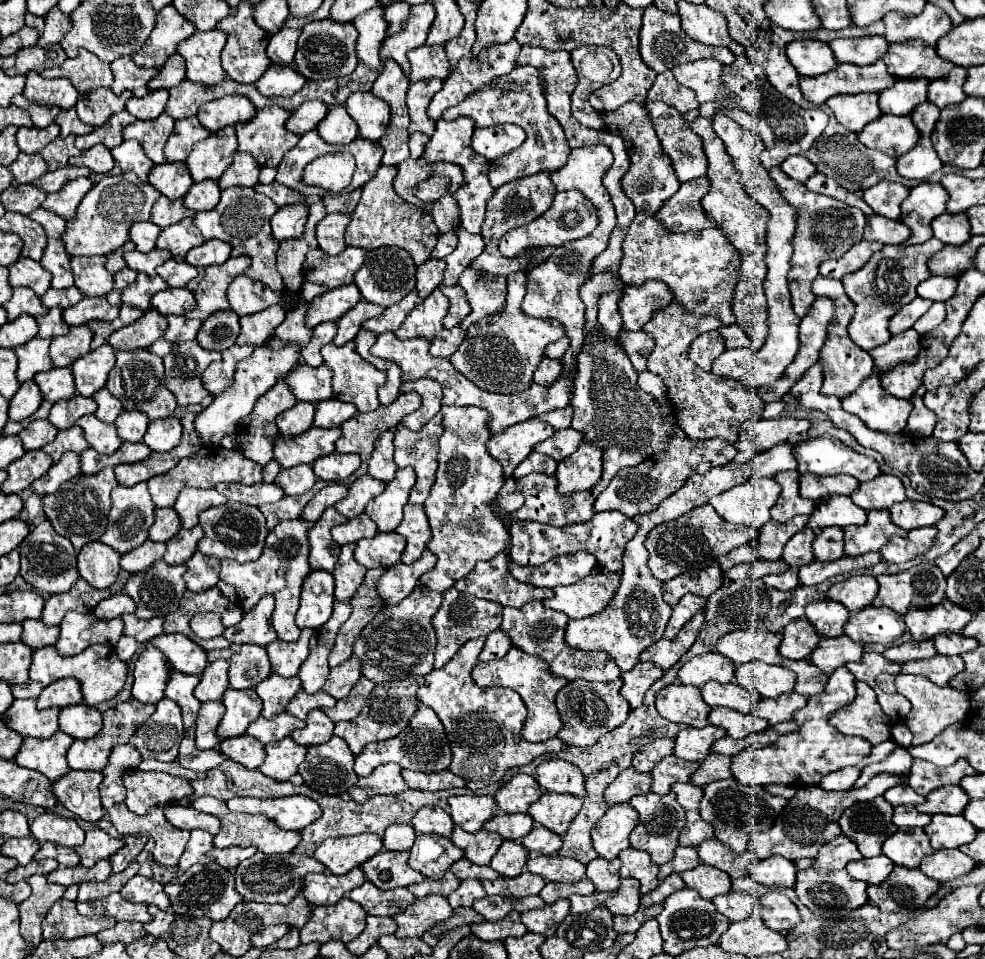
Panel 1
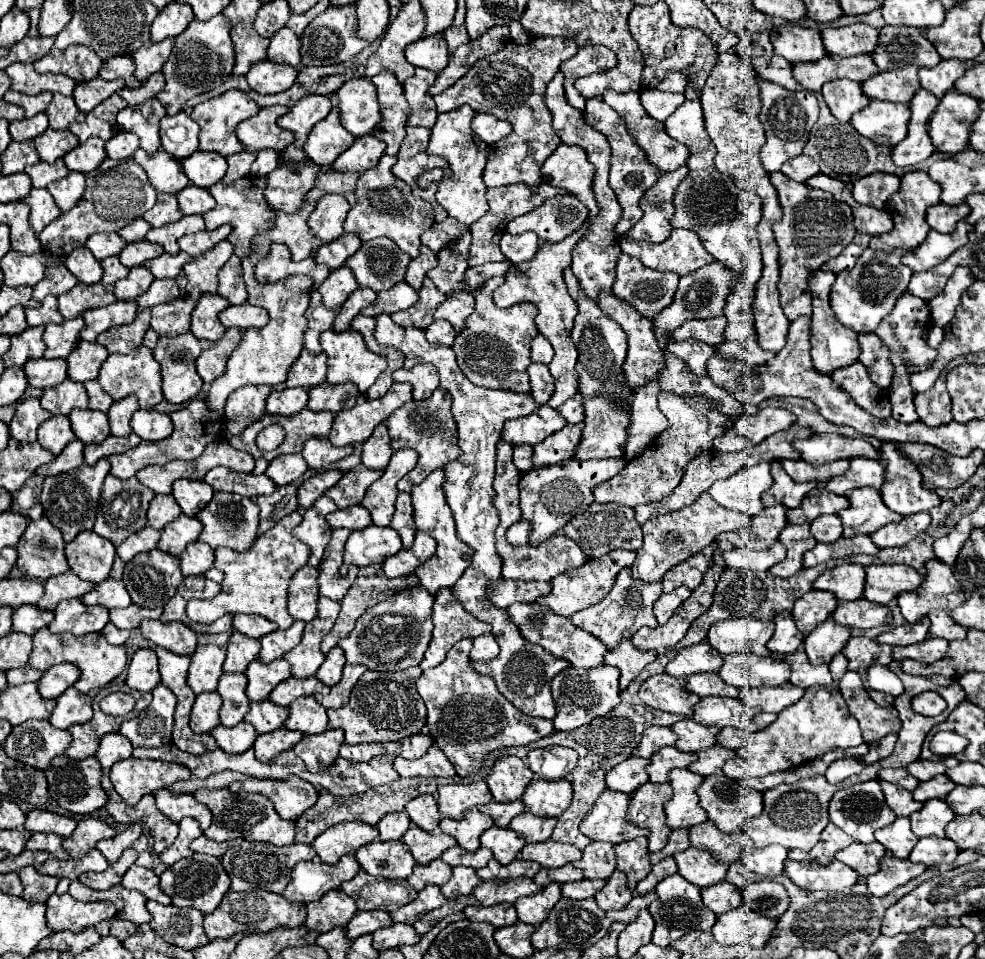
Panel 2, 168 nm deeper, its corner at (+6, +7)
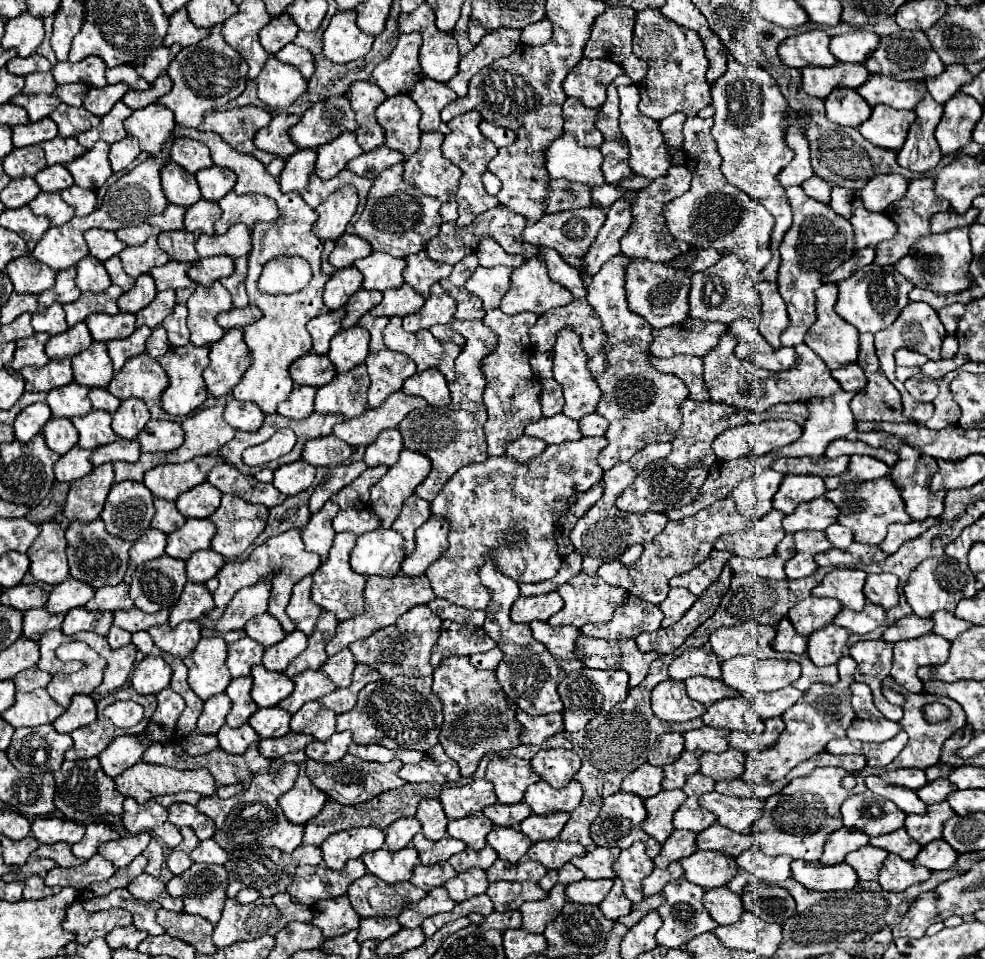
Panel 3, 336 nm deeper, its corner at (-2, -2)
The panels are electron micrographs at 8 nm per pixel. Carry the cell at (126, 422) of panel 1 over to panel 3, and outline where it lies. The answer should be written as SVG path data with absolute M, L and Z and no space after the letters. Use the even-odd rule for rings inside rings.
M124 399L112 415L112 429L122 439L136 439L136 435L144 429L148 419L150 411L142 399Z

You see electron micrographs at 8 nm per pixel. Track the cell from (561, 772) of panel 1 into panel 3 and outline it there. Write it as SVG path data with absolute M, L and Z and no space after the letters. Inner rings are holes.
M542 749L532 757L530 765L552 787L564 787L578 773L580 757L574 751L566 749Z

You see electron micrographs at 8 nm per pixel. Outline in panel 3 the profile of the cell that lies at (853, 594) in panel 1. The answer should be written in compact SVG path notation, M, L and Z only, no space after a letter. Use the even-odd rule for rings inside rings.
M836 567L830 571L820 585L812 589L812 595L816 597L834 597L838 599L846 609L860 611L866 605L866 597L862 593L866 573L860 569L840 569Z

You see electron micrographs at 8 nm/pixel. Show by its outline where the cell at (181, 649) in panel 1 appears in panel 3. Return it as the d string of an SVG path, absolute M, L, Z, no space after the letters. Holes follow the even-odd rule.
M194 621L180 623L178 627L170 627L168 623L156 625L156 627L148 629L148 633L162 651L166 651L174 657L180 657L180 659L188 657L200 641L200 625Z

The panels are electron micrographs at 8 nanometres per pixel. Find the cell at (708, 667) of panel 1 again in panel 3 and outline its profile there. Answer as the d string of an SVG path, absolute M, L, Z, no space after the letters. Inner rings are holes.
M688 647L668 667L670 679L684 681L694 675L720 679L720 661L710 647Z

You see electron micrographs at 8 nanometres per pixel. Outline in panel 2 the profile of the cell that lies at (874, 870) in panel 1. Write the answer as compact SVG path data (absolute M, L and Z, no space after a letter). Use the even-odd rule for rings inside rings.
M856 842L840 850L836 854L836 860L844 862L852 870L856 870L860 876L868 876L880 870L880 860L884 858L884 854L886 854L886 848L880 842L872 842L872 844Z

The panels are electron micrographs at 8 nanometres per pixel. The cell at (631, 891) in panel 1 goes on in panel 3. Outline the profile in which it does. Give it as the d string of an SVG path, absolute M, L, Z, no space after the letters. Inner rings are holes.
M618 877L614 879L614 885L612 885L610 893L604 897L604 901L598 907L604 913L604 917L612 919L612 921L618 921L618 917L630 913L632 903L624 897L624 893L622 893L622 881Z

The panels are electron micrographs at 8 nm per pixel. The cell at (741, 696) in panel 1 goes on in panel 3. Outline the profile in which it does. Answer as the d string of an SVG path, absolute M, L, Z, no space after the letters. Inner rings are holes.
M702 675L686 679L684 685L686 685L688 697L704 703L706 707L712 705L712 703L716 703L716 701L720 701L720 699L738 697L740 695L736 689L730 689L720 679L708 679L708 677L702 677Z

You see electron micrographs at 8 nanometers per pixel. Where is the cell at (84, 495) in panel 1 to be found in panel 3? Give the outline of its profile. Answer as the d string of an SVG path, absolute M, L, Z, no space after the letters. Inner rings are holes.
M104 463L96 467L92 473L88 473L86 477L74 481L62 511L62 515L66 517L64 523L94 521L100 515L112 485L114 485L112 463Z

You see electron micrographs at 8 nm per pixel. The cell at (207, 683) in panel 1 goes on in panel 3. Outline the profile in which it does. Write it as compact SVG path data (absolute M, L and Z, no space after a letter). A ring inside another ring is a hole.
M220 635L218 637L202 637L196 645L196 651L192 651L192 655L184 659L184 665L188 667L188 683L198 693L198 697L202 701L210 699L216 693L224 693L228 683L232 681L224 659L226 659L226 641Z

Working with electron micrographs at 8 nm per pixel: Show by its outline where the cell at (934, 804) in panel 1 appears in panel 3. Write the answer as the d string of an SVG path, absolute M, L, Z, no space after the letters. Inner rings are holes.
M936 779L936 781L926 783L922 789L918 789L916 795L918 795L926 805L930 805L930 803L946 801L952 791L956 791L956 785L952 785L948 779Z

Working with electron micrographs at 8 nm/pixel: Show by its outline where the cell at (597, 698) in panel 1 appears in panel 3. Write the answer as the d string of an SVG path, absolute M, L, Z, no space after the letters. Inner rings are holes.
M580 669L574 673L568 673L558 687L558 693L562 697L564 703L564 729L568 731L580 731L584 729L584 725L598 717L598 715L606 715L616 703L624 701L626 693L628 693L628 673L624 673L622 669Z

